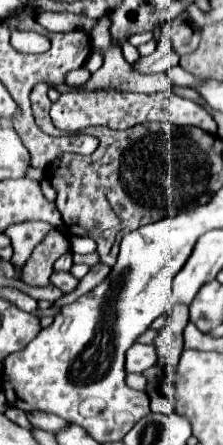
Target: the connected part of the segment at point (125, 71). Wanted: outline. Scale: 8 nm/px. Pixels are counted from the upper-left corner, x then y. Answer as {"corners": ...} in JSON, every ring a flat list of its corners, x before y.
{"corners":[[101,17,99,19,99,25,89,33,91,35,91,43,95,49,103,51,103,67,99,71,95,71,91,75,91,79,85,83,85,89,99,89,99,87,105,87,105,89,117,89,117,91,143,91,143,93,155,93,155,91,163,91,163,89,173,89,173,92,181,97,192,100,198,105,205,105,205,100,191,88,175,87,171,83,171,79,165,75,165,73,159,73,159,75,139,75,135,73,127,61,123,59,123,53,121,49,117,49,111,41,109,41,109,17]]}

